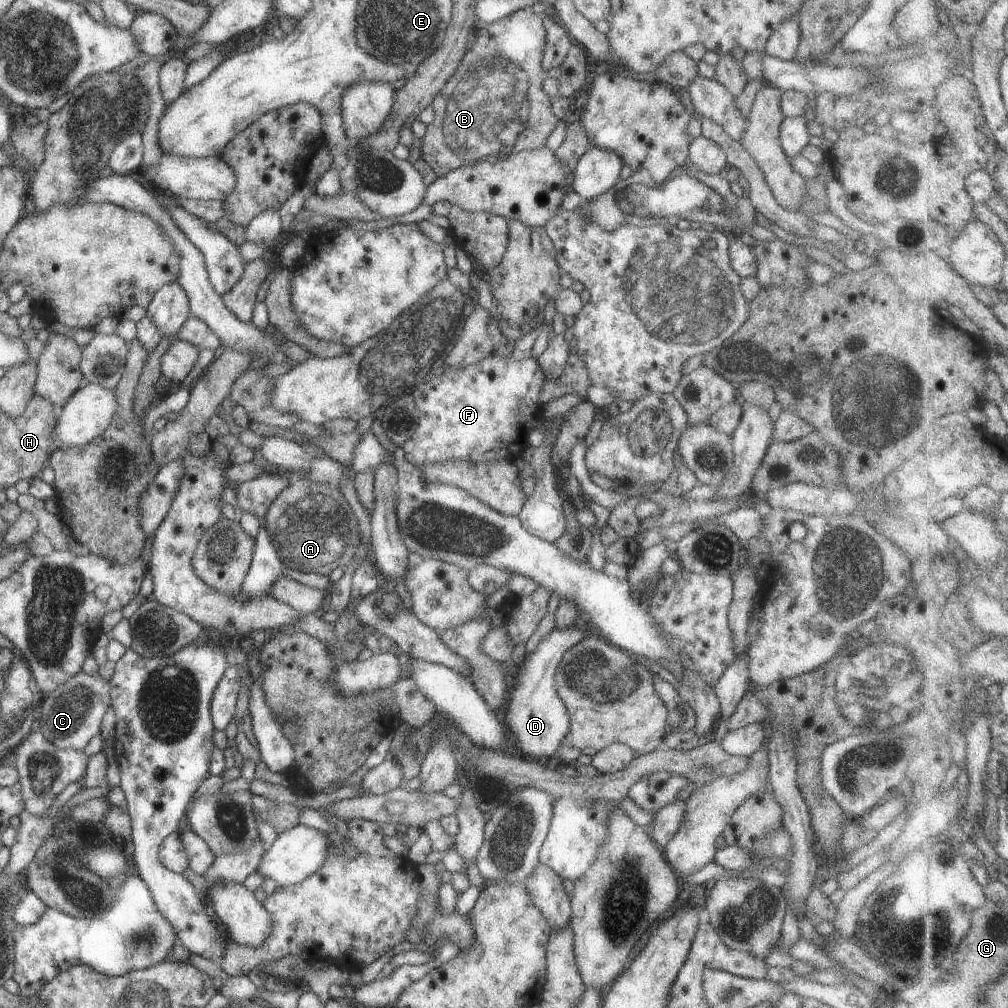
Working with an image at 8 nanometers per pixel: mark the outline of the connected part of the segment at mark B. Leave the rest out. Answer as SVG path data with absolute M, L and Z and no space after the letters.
M523 8L493 23L479 25L463 59L457 64L451 83L430 103L433 107L433 120L426 125L426 132L421 138L423 144L420 158L436 178L460 167L480 161L505 159L517 152L533 151L545 145L546 139L559 121L553 115L548 97L542 90L542 81L547 77L540 64L545 32L542 18L543 15Z

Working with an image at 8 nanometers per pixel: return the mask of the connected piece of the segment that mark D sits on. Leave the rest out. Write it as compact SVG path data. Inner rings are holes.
M583 625L565 629L554 628L537 644L533 653L526 655L518 667L515 675L517 683L513 684L513 691L509 692L509 706L506 708L504 724L510 736L515 736L515 746L521 749L523 758L533 760L535 757L532 756L550 757L558 749L566 733L570 732L570 719L557 695L554 677L565 650L580 642L587 634L588 630L583 628Z

